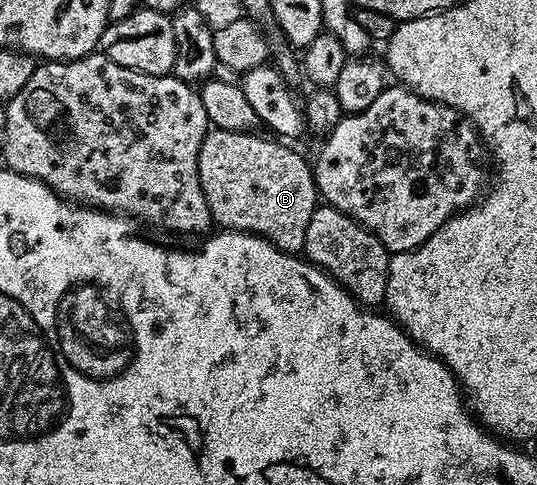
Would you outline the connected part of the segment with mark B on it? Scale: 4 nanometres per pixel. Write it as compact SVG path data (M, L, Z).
M216 128L210 129L209 133L205 135L205 139L203 140L203 144L201 145L201 151L199 152L199 160L197 163L199 164L199 180L201 181L201 187L203 188L203 196L207 200L209 204L209 211L213 213L213 221L214 223L220 224L222 222L222 227L225 228L232 228L234 230L239 230L242 232L248 232L251 234L259 234L262 238L265 238L268 242L272 242L274 246L277 247L278 250L283 250L286 252L301 252L301 249L305 246L305 237L308 236L309 233L311 233L311 216L314 212L317 211L317 207L319 205L319 195L317 192L317 185L315 184L315 180L313 179L313 167L310 165L310 163L307 161L305 162L305 158L301 154L296 154L295 151L292 150L292 145L286 144L284 141L278 140L276 137L273 136L267 136L269 138L264 138L263 135L257 134L258 132L250 132L247 130L219 130Z

